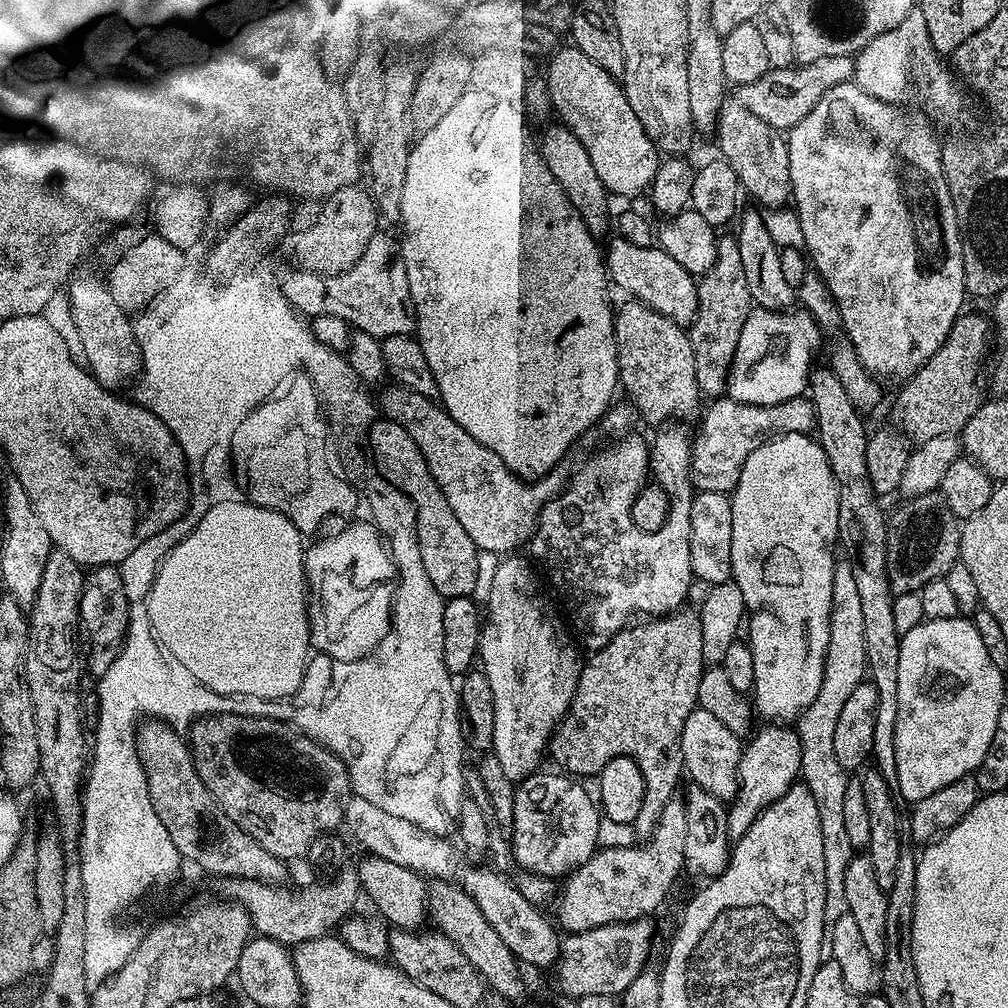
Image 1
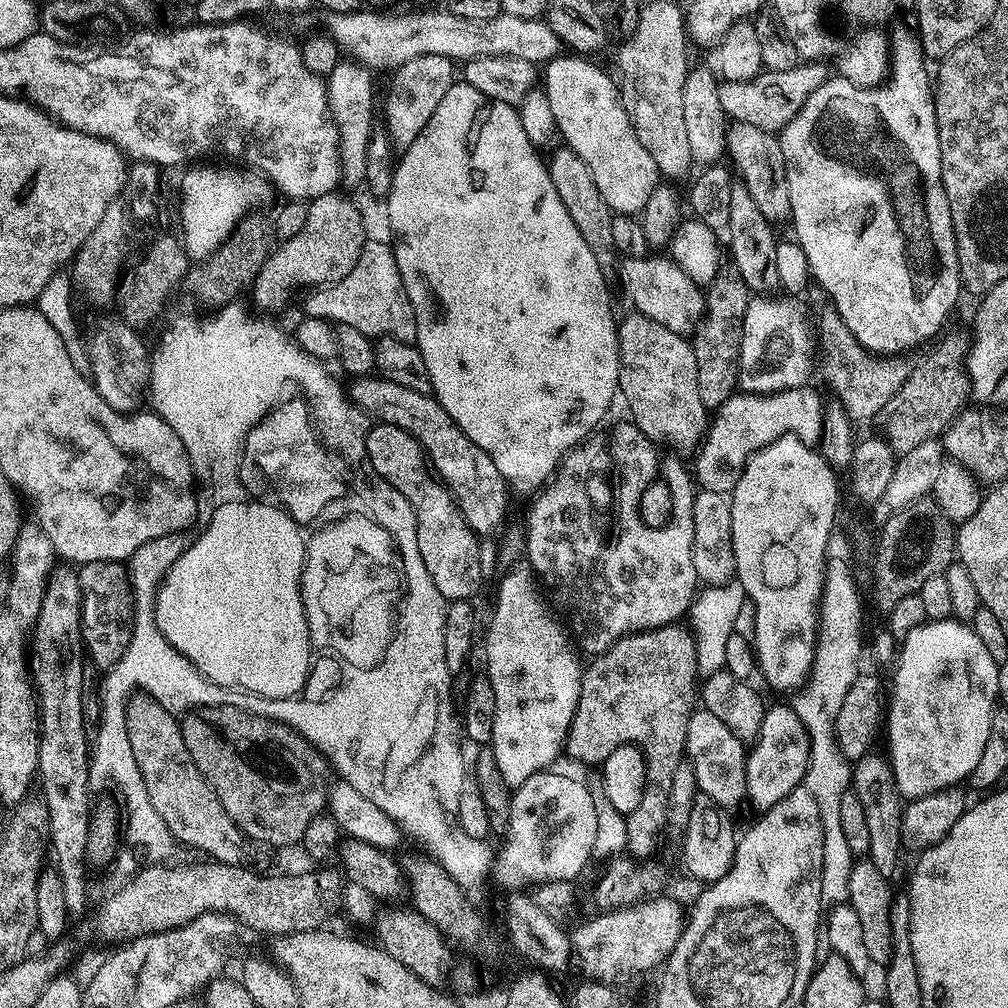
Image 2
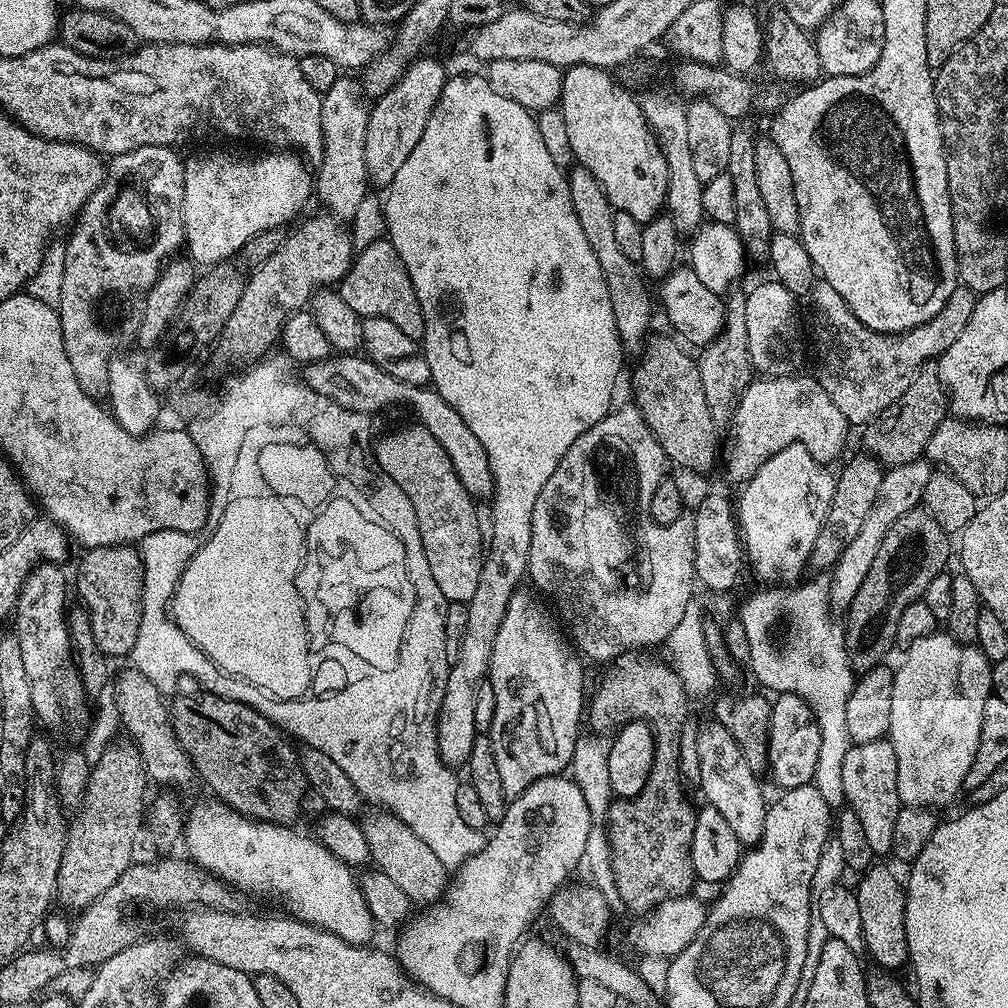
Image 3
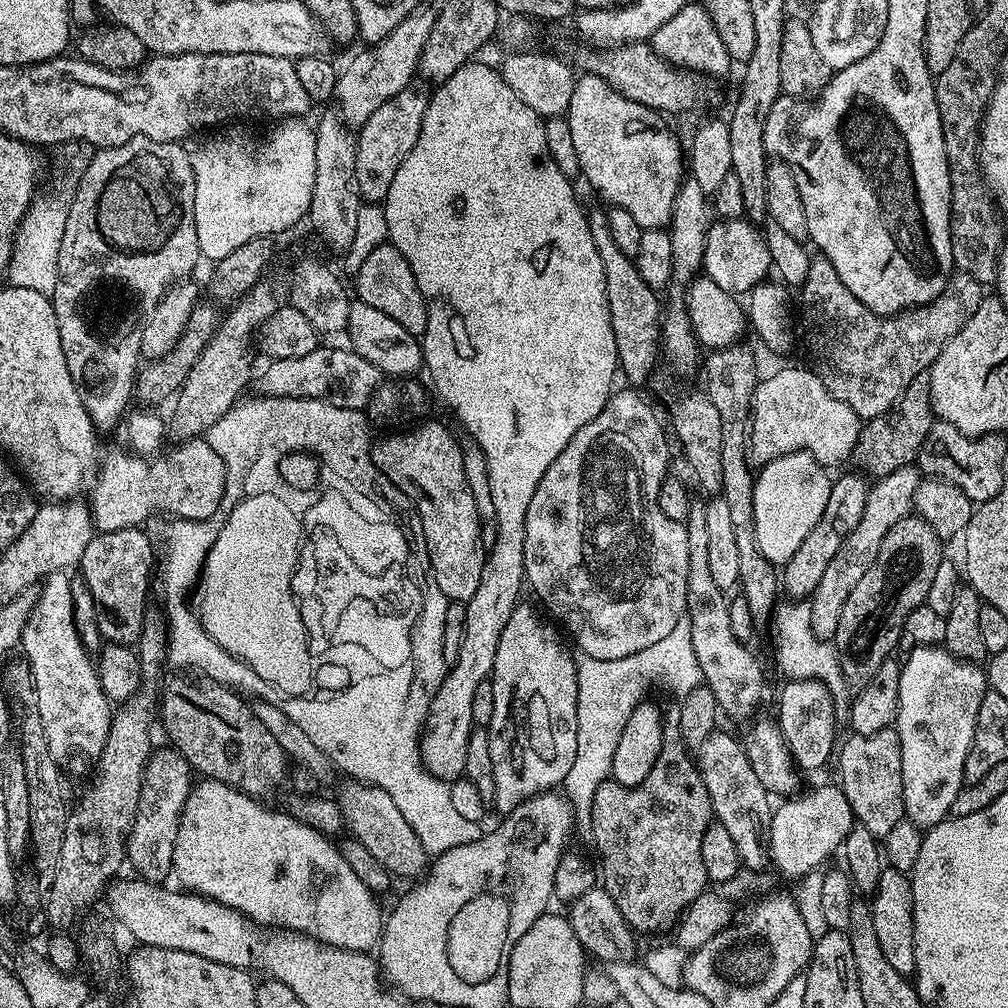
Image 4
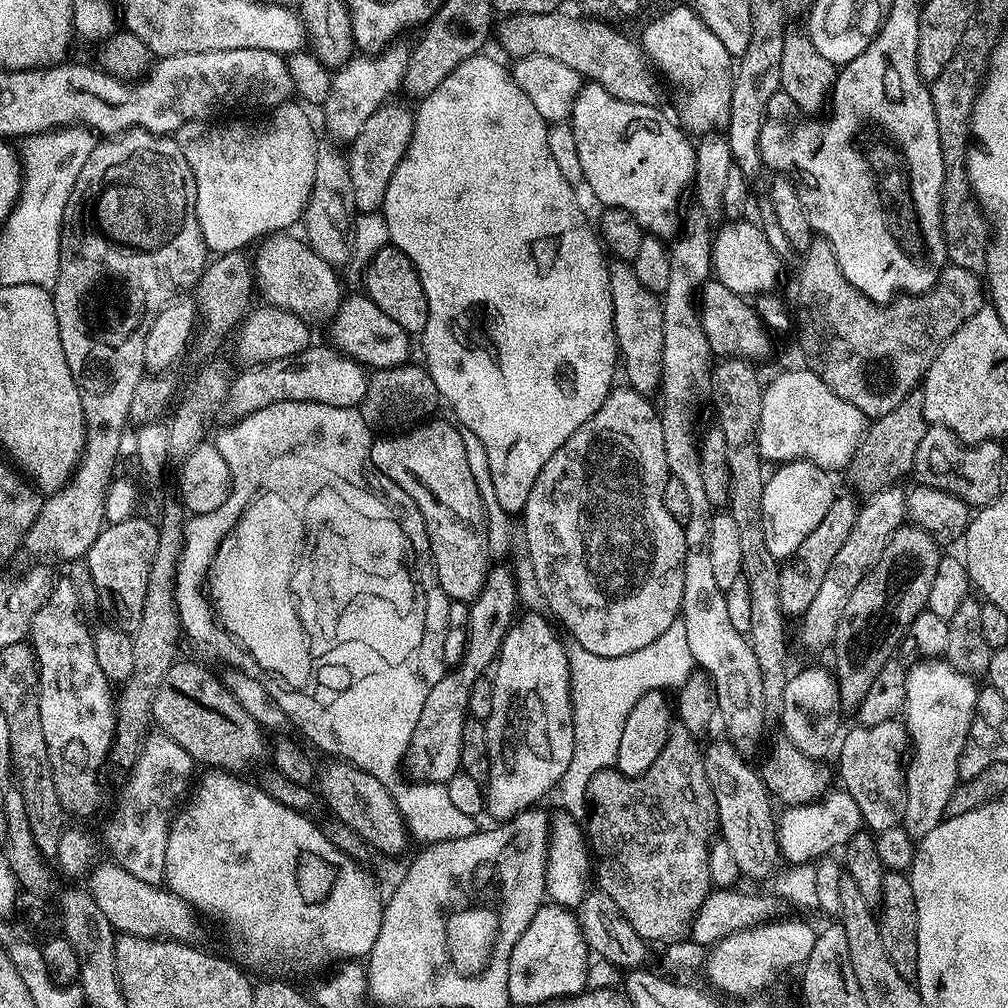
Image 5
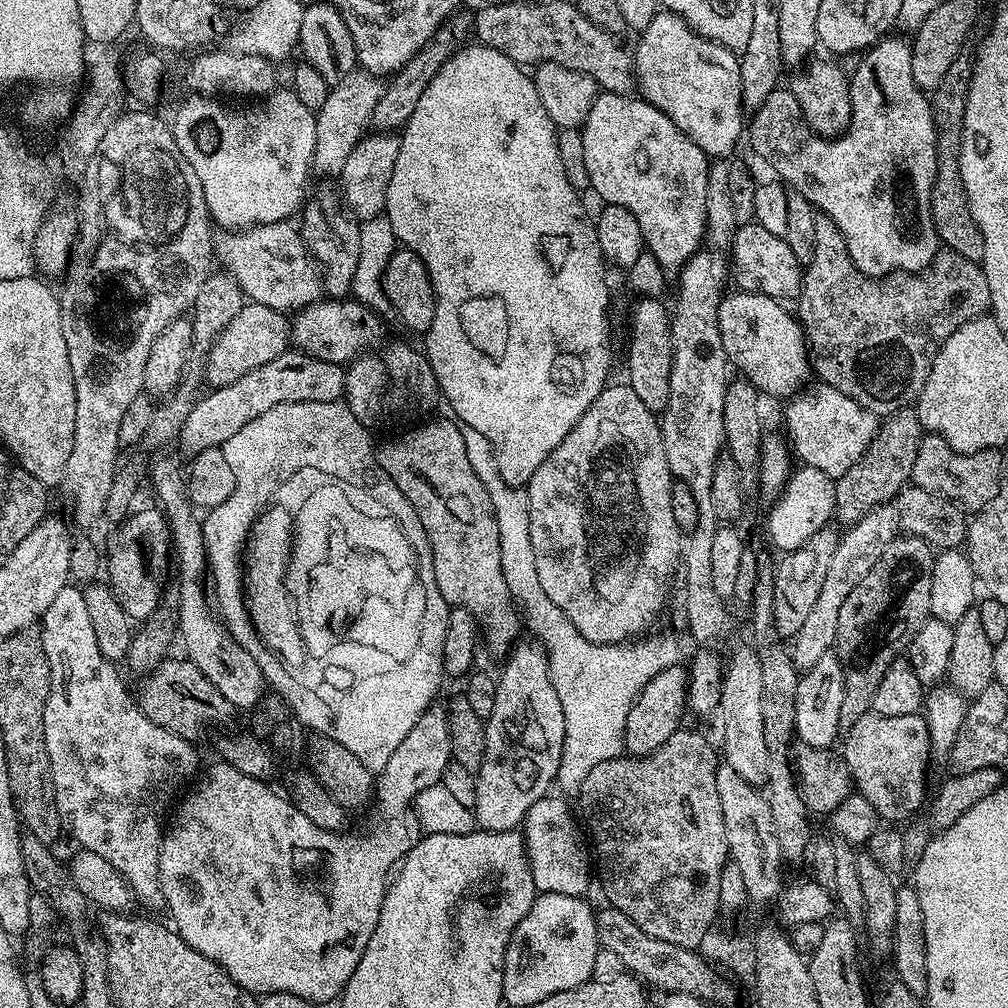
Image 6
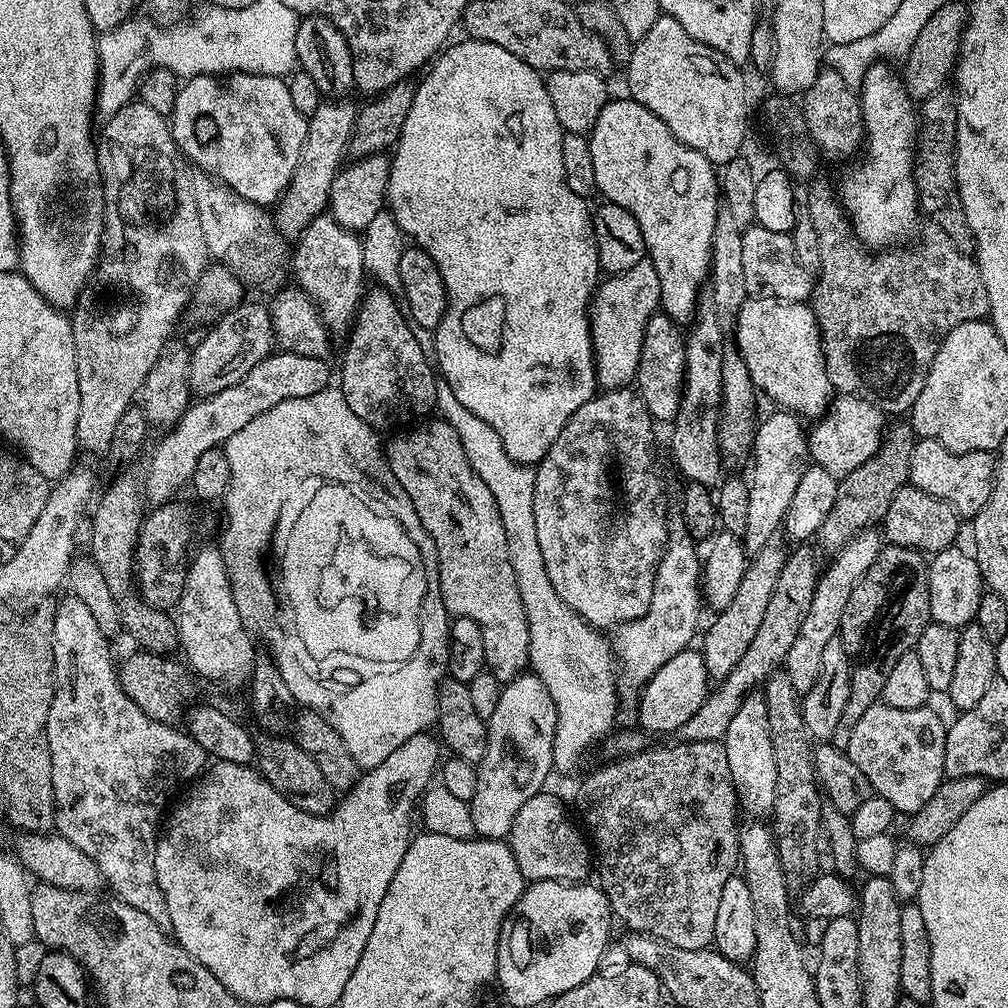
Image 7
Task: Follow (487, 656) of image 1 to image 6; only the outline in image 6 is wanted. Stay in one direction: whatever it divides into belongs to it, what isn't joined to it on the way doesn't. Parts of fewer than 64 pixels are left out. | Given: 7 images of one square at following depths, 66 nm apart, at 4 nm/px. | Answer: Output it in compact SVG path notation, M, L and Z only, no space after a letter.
M528 638L528 641L526 640L527 639L517 643L515 647L513 647L512 651L509 652L506 657L506 663L508 663L508 665L506 665L501 672L498 672L496 697L494 698L494 714L490 714L490 718L486 721L484 726L486 730L486 750L480 771L476 773L478 802L476 803L474 811L477 825L486 832L517 831L517 829L523 825L526 814L530 810L530 806L534 806L534 802L538 802L542 797L549 795L550 789L553 787L556 775L558 774L558 766L562 762L562 748L564 746L564 735L566 734L566 718L562 714L562 702L558 702L558 690L554 690L554 682L550 678L548 655L544 653L544 647L535 639Z

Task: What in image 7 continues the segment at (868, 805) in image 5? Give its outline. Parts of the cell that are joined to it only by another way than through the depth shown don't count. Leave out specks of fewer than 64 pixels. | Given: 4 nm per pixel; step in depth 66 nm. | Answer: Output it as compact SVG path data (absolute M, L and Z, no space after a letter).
M877 702L858 718L854 734L850 734L848 757L870 778L875 795L890 802L897 813L911 814L922 810L934 790L944 783L944 751L946 750L946 720L932 706L914 710L898 710Z

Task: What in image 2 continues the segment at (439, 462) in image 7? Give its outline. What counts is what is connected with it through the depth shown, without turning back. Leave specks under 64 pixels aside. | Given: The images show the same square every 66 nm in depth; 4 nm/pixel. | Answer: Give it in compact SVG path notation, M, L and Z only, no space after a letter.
M376 422L368 429L366 438L366 450L369 454L369 460L373 464L374 472L388 476L396 484L396 489L410 502L412 513L417 519L418 534L418 555L422 562L426 562L426 570L430 570L430 578L434 578L434 586L444 595L445 600L472 600L475 592L480 588L480 579L484 576L484 564L480 561L480 540L481 537L473 532L472 527L468 525L466 518L448 485L441 482L430 471L429 461L420 464L420 458L426 454L421 448L419 442L410 435L404 436L406 429L400 429L396 432L398 426L390 425L383 422Z

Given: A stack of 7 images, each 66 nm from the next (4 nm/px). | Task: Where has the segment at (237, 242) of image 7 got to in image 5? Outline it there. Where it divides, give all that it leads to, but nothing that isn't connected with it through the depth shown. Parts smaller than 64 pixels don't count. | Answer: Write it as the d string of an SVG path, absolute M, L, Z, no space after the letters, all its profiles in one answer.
M273 234L259 241L254 255L255 287L271 307L290 310L309 322L331 321L342 299L337 269L326 263L299 235L288 235L292 234Z

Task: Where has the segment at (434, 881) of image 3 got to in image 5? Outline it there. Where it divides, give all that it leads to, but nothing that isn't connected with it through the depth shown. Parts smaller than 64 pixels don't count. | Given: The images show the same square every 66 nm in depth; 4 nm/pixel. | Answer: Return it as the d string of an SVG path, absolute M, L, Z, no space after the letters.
M339 758L328 760L318 768L319 795L328 803L335 819L350 826L368 844L369 849L381 852L384 856L396 856L410 841L410 833L404 822L404 815L392 797L392 789L386 787L374 774L366 774L361 768Z

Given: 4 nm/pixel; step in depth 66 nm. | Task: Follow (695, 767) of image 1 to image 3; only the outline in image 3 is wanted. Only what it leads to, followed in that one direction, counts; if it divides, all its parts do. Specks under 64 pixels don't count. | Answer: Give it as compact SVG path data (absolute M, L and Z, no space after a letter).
M709 722L703 725L698 734L698 759L702 761L702 778L698 785L704 791L707 803L730 825L730 830L740 839L741 845L755 846L760 843L762 830L766 826L766 814L769 801L764 800L764 792L760 789L761 777L742 758L742 750L738 742L734 742L734 734L726 726Z

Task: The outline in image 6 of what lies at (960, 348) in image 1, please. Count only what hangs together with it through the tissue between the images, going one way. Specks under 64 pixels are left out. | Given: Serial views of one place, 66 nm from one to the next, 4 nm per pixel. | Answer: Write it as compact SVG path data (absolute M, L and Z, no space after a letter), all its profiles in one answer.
M915 407L900 408L879 421L870 446L866 446L866 454L836 480L836 512L844 526L857 524L878 505L895 501L896 495L912 479L921 439L922 429Z

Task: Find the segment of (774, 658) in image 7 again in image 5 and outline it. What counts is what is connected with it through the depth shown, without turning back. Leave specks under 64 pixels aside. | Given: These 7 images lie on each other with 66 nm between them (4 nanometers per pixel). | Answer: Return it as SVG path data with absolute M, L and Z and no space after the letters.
M844 494L837 495L832 501L830 510L826 510L822 522L814 526L806 542L802 542L802 546L798 546L798 550L794 550L794 554L781 563L778 578L778 602L782 606L785 617L799 618L806 610L810 610L810 602L814 602L814 598L818 595L818 590L826 578L826 570L830 570L830 562L834 562L838 549L845 544L850 530L854 530L857 511L857 501L852 501Z

